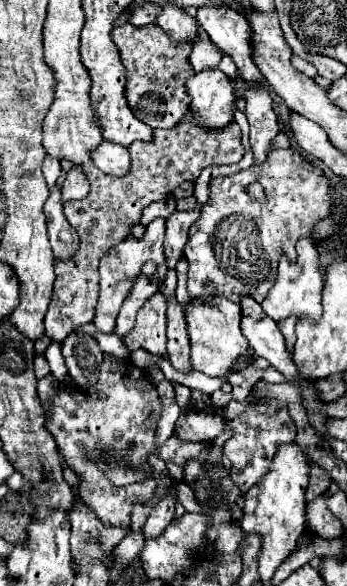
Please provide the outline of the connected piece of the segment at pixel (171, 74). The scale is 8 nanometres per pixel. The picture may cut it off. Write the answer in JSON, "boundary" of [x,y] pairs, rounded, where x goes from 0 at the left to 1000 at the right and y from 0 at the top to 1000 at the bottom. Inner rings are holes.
{"boundary":[[[372,39],[326,51],[326,72],[337,75],[349,106],[366,116],[366,171],[378,188],[447,195],[458,198],[458,218],[499,218],[499,212],[510,212],[545,188],[533,140],[562,126],[545,106],[556,85],[550,72],[499,72],[452,41],[398,48]]]}

